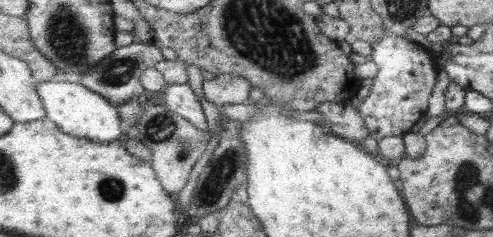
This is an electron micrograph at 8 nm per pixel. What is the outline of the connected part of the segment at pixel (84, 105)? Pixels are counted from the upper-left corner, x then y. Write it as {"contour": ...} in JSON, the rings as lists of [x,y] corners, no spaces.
{"contour":[[[50,80],[38,82],[37,88],[43,99],[44,108],[47,109],[47,117],[56,123],[62,131],[100,143],[114,142],[122,135],[118,107],[80,82],[58,83]]]}

